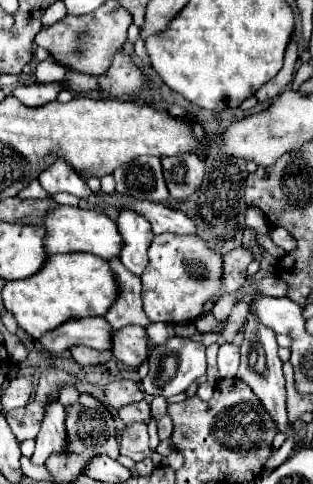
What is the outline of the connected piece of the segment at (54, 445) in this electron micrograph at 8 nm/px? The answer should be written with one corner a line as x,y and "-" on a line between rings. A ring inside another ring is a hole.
51,402
47,404
47,412
37,436
37,446
29,460
41,466
51,454
63,452
67,448
67,442
69,440
65,440
65,410
61,402

